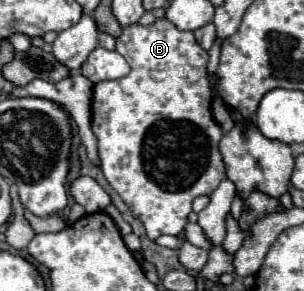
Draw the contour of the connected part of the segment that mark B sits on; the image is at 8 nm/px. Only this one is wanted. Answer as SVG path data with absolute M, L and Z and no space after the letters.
M166 17L156 19L150 25L136 25L134 23L134 25L122 27L122 35L116 39L116 51L127 60L131 66L131 71L126 77L122 77L122 79L116 79L116 81L110 81L110 83L96 83L94 85L92 131L94 131L96 139L98 139L98 157L100 157L100 169L102 169L104 177L116 189L116 193L124 199L124 203L132 209L132 213L144 223L148 239L156 241L160 237L160 233L180 233L182 229L176 231L176 225L186 225L188 223L188 213L192 211L192 199L196 199L200 195L212 195L216 191L216 187L220 185L220 181L226 177L222 155L218 151L218 141L220 141L220 137L224 133L218 127L218 123L212 119L212 111L210 111L212 89L210 89L208 73L206 73L208 53L196 43L192 31L180 31L180 29L176 29Z

